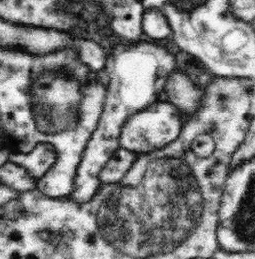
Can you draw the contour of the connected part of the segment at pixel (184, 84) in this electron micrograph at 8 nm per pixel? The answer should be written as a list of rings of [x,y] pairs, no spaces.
[[[178,68],[169,77],[165,91],[169,94],[168,102],[177,106],[184,116],[194,114],[201,105],[201,99],[205,97],[205,91],[197,89],[191,78]]]

